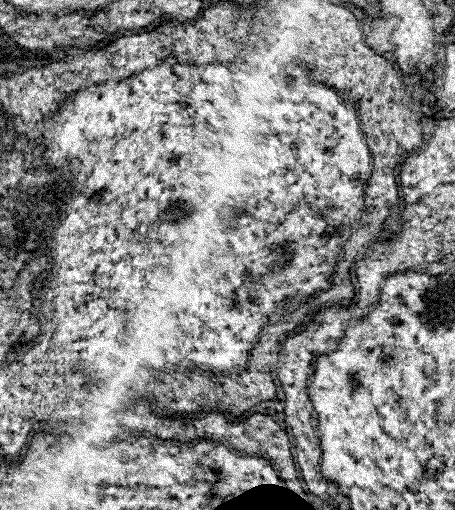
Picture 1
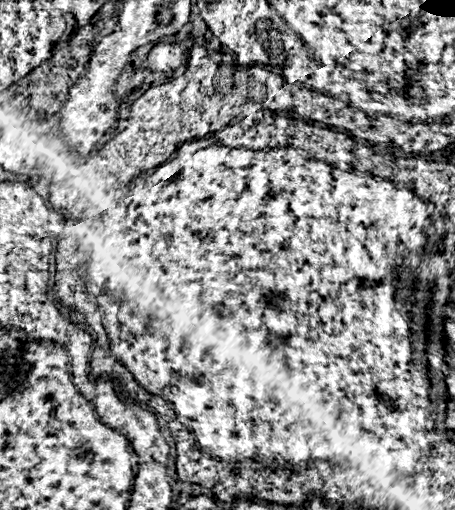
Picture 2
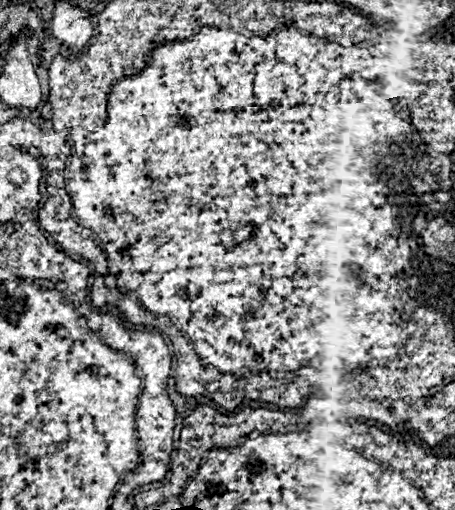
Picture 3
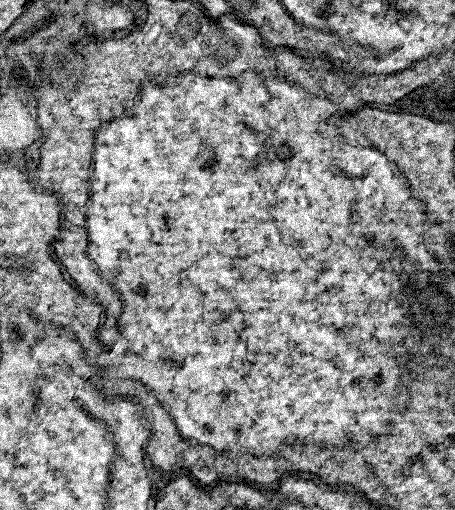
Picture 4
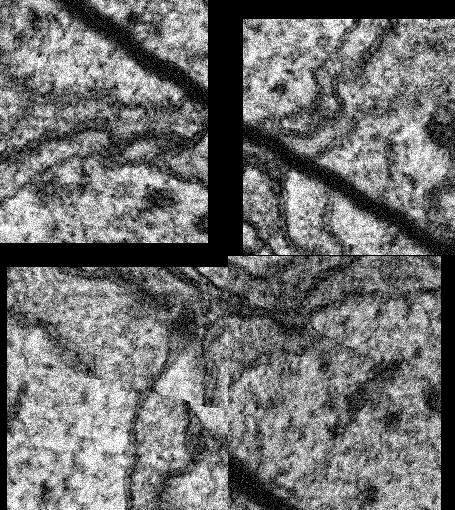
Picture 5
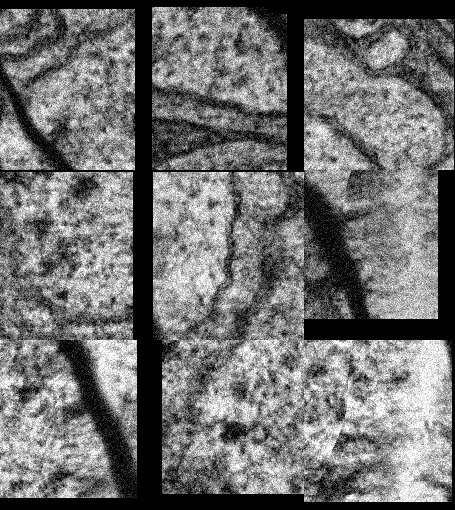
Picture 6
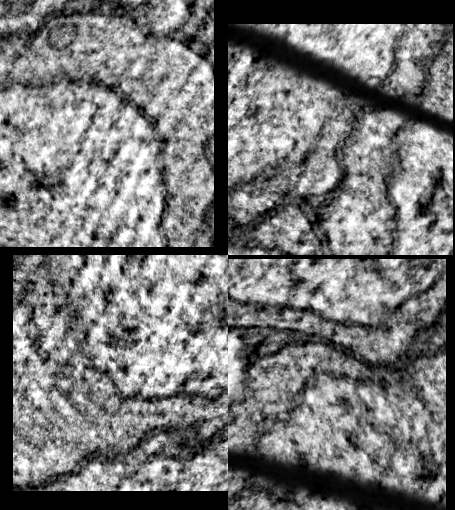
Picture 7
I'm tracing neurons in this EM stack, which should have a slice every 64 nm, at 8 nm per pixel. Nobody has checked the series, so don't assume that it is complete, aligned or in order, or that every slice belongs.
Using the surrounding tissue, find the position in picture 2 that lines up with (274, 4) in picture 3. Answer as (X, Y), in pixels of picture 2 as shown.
(268, 121)

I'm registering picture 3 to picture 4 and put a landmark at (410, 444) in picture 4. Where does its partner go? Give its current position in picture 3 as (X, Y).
(429, 376)

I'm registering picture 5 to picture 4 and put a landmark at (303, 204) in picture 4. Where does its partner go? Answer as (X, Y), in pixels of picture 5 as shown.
(308, 434)

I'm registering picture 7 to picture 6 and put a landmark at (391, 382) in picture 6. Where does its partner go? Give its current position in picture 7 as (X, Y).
(244, 119)

